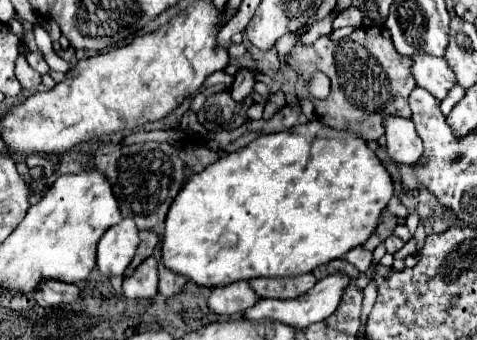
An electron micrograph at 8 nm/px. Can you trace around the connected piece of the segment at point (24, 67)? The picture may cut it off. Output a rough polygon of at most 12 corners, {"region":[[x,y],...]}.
{"region":[[26,58],[16,60],[16,78],[22,88],[36,90],[40,74]]}

